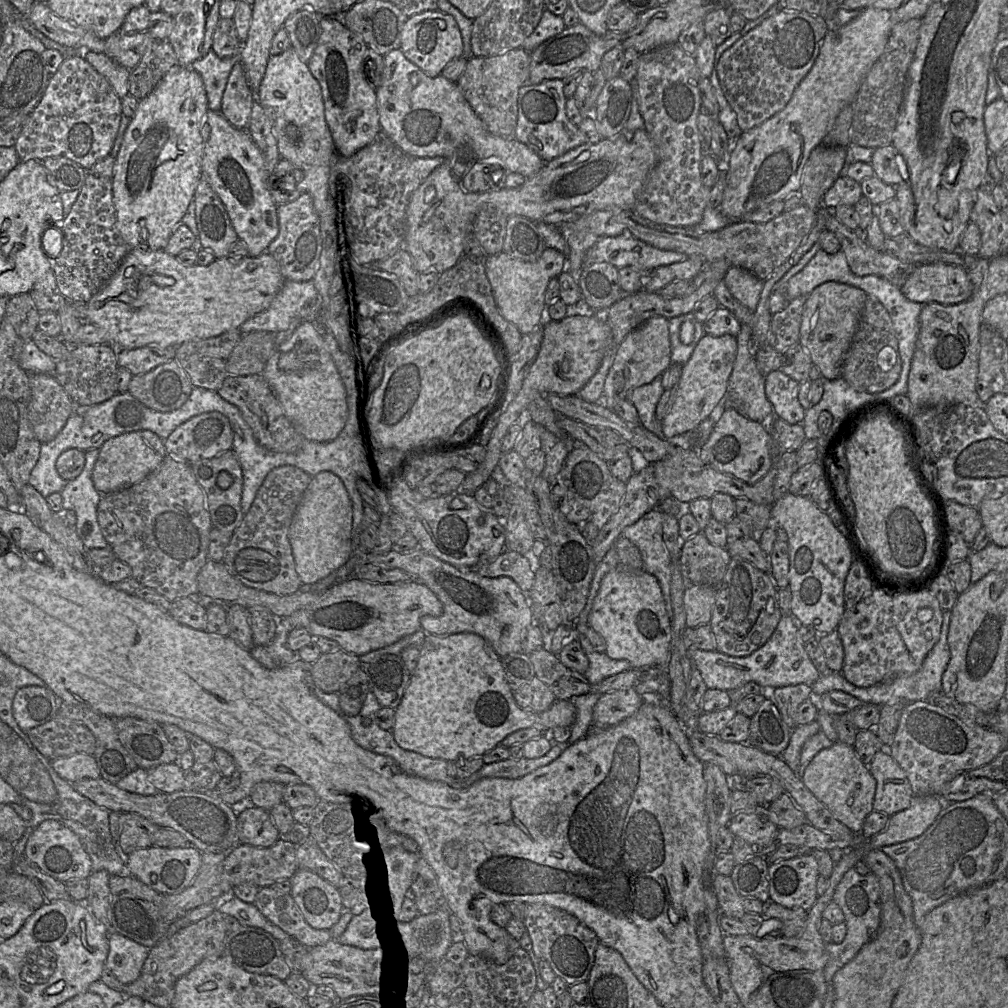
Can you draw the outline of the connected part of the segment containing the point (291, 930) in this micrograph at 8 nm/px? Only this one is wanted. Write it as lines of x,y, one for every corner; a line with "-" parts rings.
269,886
262,887
253,905
269,922
306,948
324,944
331,938
329,930
313,929
303,920
290,894
283,894

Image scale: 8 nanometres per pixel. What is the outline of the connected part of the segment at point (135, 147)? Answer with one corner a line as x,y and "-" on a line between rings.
180,65
174,66
148,96
139,100
115,158
111,178
116,227
129,249
163,251
173,231
182,224
202,177
204,142
209,137
208,126
204,125
208,109
201,76
191,67

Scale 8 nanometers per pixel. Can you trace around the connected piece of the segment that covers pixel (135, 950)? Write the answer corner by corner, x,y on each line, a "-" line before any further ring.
110,933
107,966
122,984
130,984
140,975
149,948
121,935

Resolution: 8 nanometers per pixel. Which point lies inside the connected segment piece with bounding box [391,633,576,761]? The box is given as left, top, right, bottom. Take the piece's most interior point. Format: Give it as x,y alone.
458,704

